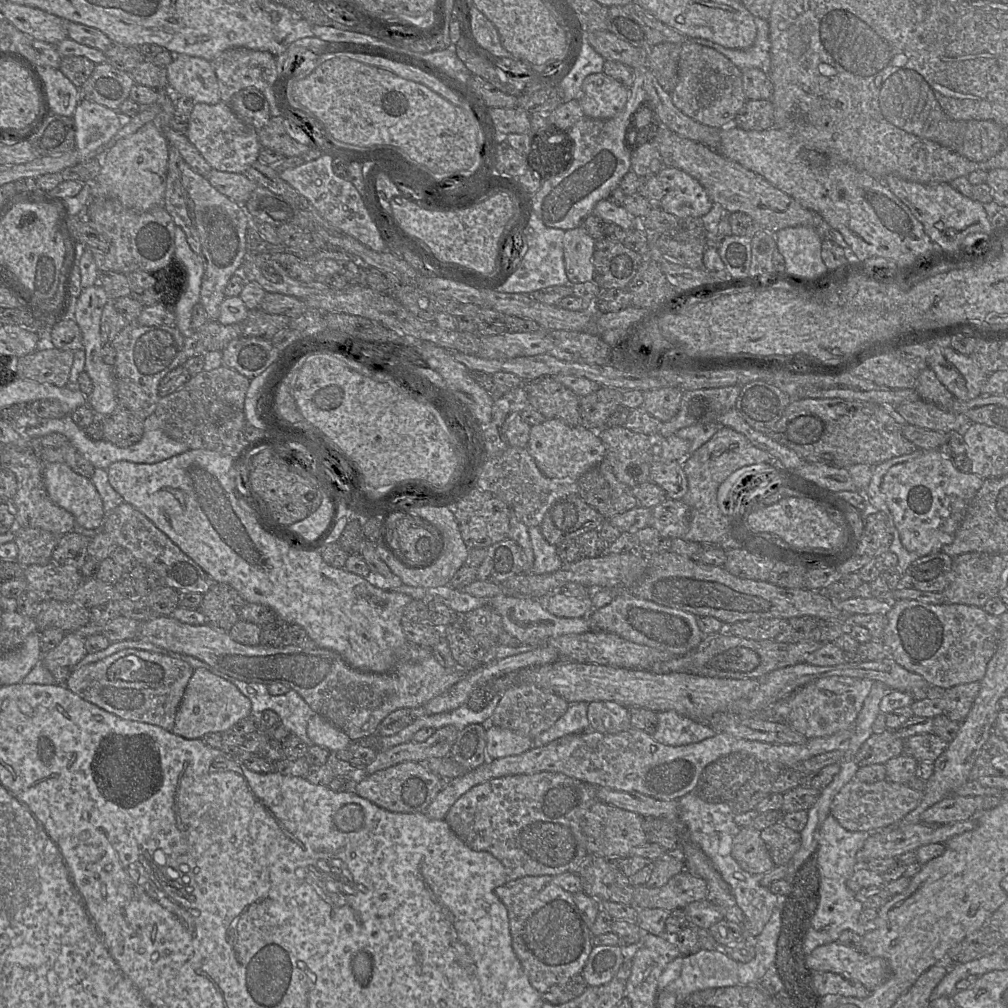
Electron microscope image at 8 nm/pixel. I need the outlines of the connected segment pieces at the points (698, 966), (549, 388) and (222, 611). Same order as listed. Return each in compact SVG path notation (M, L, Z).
M700 949L697 953L683 957L679 978L662 990L690 994L707 988L721 988L739 984L738 963L723 949L709 951Z
M554 376L523 381L529 404L546 419L560 419L570 426L580 426L578 397Z
M214 583L203 595L199 610L206 617L206 623L230 632L240 619L240 611L247 603L242 596L227 583Z

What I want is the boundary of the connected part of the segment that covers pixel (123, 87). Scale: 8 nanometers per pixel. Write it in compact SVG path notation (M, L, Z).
M105 62L95 65L91 76L81 87L81 94L84 99L118 111L135 84L128 72Z

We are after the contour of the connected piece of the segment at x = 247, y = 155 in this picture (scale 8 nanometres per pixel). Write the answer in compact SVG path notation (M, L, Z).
M222 101L214 105L196 103L189 115L185 136L211 168L221 172L244 173L258 160L259 152L262 149L257 130L245 124L233 112L230 105Z

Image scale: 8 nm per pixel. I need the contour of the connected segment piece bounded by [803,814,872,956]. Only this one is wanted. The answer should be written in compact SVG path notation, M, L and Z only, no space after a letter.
M831 814L824 820L819 830L817 849L813 855L820 876L820 886L817 908L809 916L809 929L803 945L805 956L819 946L837 942L841 933L846 930L851 930L860 936L866 934L859 923L859 917L864 910L864 906L848 889L846 881L852 877L854 871L858 868L856 854L871 836L871 833L846 830Z

